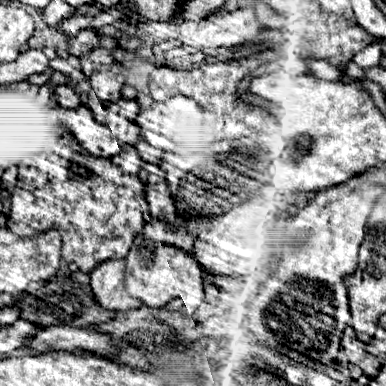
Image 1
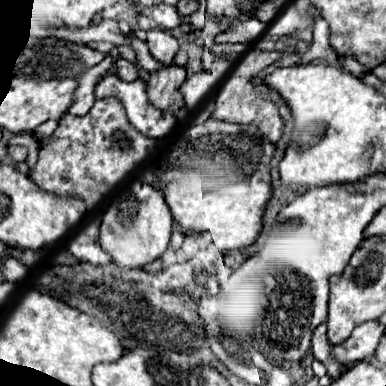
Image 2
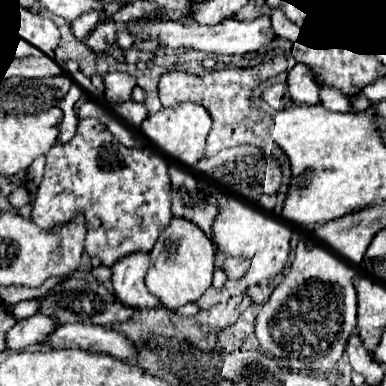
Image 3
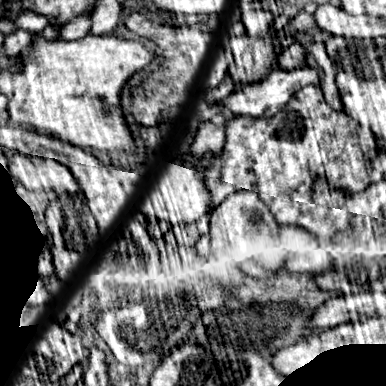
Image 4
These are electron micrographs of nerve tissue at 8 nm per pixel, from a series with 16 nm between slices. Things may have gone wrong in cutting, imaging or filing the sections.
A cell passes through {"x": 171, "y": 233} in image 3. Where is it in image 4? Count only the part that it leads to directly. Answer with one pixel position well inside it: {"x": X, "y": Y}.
{"x": 242, "y": 232}

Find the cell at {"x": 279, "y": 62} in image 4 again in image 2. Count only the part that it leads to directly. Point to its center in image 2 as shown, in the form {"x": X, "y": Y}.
{"x": 126, "y": 70}

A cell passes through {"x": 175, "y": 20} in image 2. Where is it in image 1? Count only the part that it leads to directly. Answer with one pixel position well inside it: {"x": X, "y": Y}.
{"x": 99, "y": 55}

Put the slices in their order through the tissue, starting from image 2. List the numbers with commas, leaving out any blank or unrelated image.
2, 1, 3, 4

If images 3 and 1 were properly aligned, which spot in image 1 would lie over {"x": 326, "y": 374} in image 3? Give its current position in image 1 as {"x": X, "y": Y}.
{"x": 324, "y": 366}

